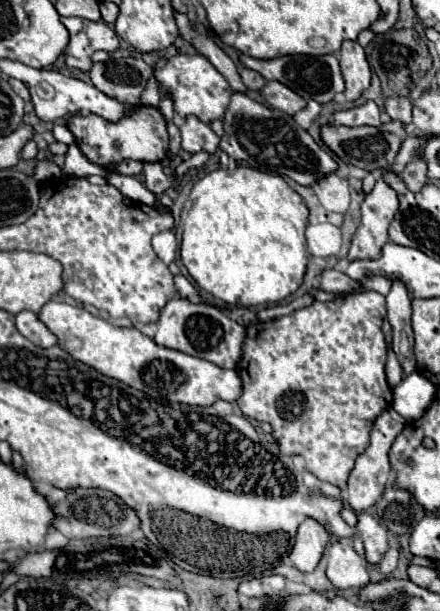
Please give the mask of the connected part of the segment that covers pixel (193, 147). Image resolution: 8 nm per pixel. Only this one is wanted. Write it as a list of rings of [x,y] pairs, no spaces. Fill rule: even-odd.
[[[190,115],[190,119],[184,121],[184,125],[180,127],[182,133],[182,149],[188,153],[198,153],[198,151],[206,151],[206,153],[216,153],[218,151],[218,143],[220,137],[200,119],[194,119],[194,115]]]

